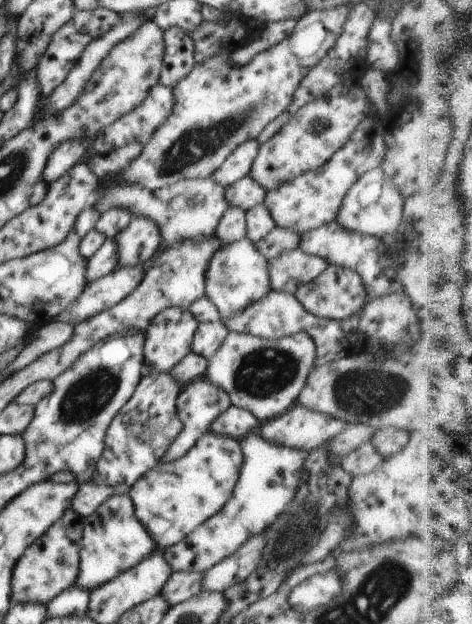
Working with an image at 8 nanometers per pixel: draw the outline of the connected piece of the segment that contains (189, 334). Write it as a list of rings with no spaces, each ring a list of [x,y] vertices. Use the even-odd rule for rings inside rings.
[[[173,306],[159,312],[148,325],[142,346],[142,360],[144,372],[156,370],[156,372],[168,372],[176,366],[184,356],[191,352],[192,340],[199,322],[196,322],[194,315],[188,308]]]

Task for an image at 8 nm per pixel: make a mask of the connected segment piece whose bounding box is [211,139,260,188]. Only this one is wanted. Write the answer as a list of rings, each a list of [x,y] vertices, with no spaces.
[[[258,139],[247,140],[224,160],[224,164],[214,172],[211,178],[214,179],[214,182],[218,182],[220,186],[224,186],[224,188],[238,182],[250,172],[259,147]]]

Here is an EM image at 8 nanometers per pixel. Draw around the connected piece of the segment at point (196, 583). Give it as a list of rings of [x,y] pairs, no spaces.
[[[173,572],[166,580],[160,596],[172,606],[176,606],[202,591],[203,572]]]

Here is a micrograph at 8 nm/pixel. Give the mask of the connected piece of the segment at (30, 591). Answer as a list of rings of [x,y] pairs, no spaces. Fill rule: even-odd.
[[[72,507],[64,512],[64,516],[57,520],[52,527],[19,558],[12,574],[12,604],[44,604],[48,605],[58,594],[68,590],[78,576],[80,562],[80,548],[83,535],[81,516]]]

